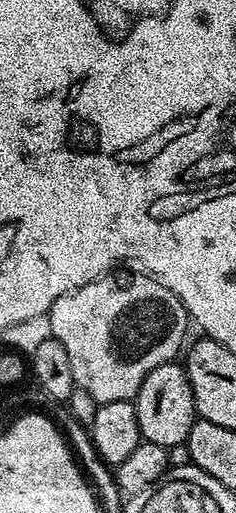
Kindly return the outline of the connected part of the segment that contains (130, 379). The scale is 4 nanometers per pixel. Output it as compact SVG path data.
M122 270L119 276L104 274L98 280L88 282L60 298L49 310L50 335L64 346L68 362L72 366L72 378L79 389L82 388L94 399L95 405L115 406L126 400L133 401L144 378L156 370L156 366L171 363L178 351L183 351L187 343L186 331L192 328L186 307L159 280L154 280L145 272Z

